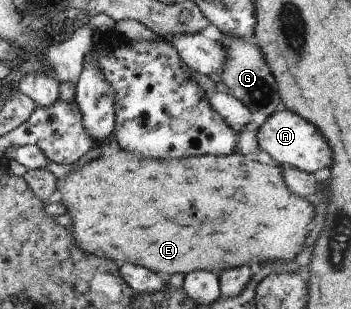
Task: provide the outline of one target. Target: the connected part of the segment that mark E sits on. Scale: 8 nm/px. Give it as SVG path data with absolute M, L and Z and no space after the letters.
M115 150L111 154L99 155L94 160L87 162L81 168L73 168L67 176L57 182L57 190L54 199L65 206L65 212L71 216L71 226L73 232L73 240L75 246L81 248L87 254L97 257L109 258L115 263L131 262L131 264L141 264L143 268L151 270L151 272L162 274L165 278L175 272L187 274L191 270L233 270L239 266L251 266L253 262L249 260L257 260L257 264L263 264L263 260L291 260L299 248L301 242L307 234L305 226L309 224L309 220L313 218L313 208L309 202L301 200L299 196L285 192L285 182L281 176L279 166L261 164L253 160L245 160L243 155L231 153L225 156L203 155L195 156L195 158L179 158L179 160L151 160L151 158L141 158L141 156L133 156L125 150Z

